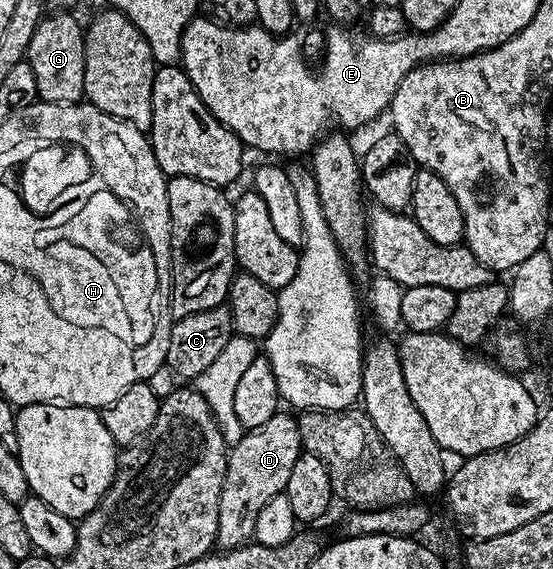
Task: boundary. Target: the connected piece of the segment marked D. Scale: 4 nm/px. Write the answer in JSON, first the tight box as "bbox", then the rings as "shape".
{"bbox":[215,411,302,550],"shape":[[[286,411],[275,413],[273,419],[261,423],[261,427],[246,430],[240,441],[230,446],[225,484],[221,486],[221,504],[217,510],[215,543],[220,550],[236,549],[254,538],[257,514],[269,499],[286,490],[293,463],[297,463],[302,449],[298,420]]]}

